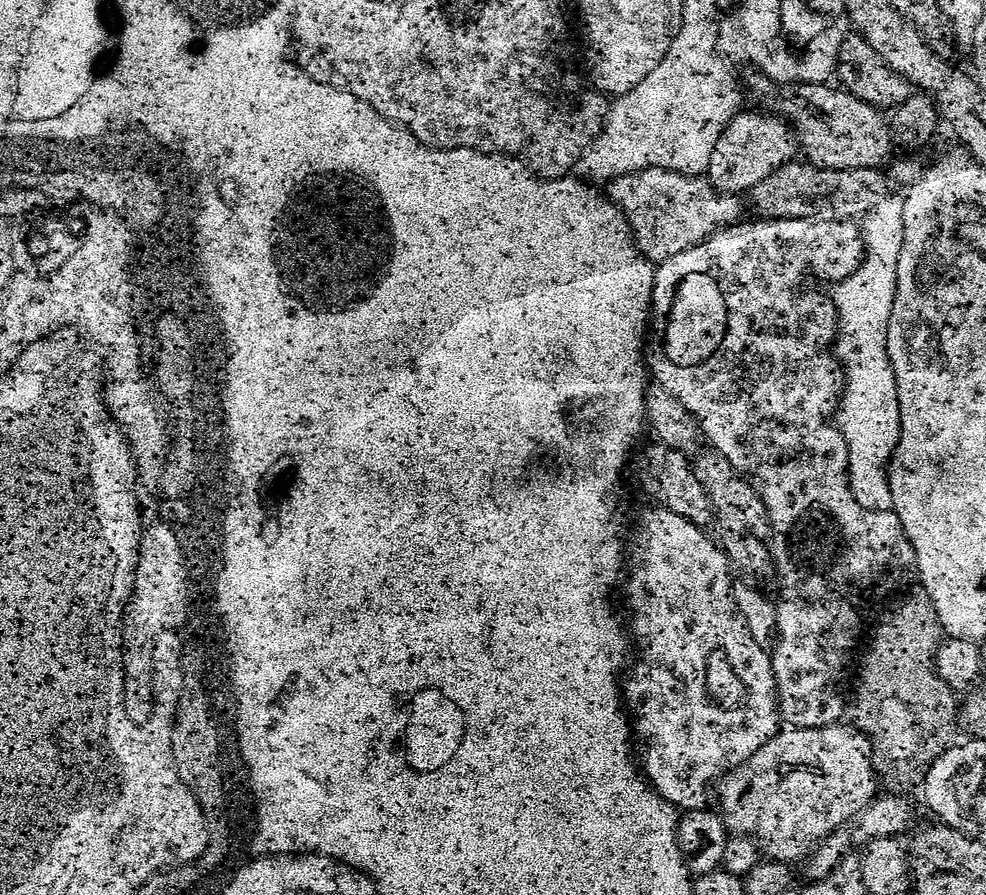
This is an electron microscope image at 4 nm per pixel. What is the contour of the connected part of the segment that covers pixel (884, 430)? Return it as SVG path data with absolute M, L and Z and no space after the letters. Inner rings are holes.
M889 194L878 206L874 206L863 215L864 258L845 280L835 281L830 288L830 299L833 308L836 309L834 355L839 360L842 369L838 427L842 438L848 444L848 485L858 506L866 510L882 510L883 512L889 511L892 507L892 495L888 485L888 460L892 457L892 451L900 433L898 394L894 382L894 370L890 366L890 358L886 350L886 330L890 322L890 306L894 306L896 267L904 237L903 209L903 199L899 195Z

